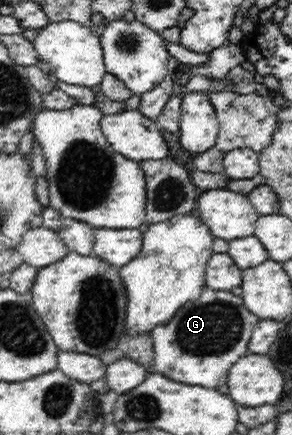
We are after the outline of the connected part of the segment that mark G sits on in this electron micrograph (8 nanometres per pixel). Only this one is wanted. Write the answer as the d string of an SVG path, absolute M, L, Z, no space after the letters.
M205 287L202 294L195 301L188 301L169 323L151 329L154 347L152 372L160 373L172 381L183 384L216 389L227 383L232 365L249 353L248 345L250 345L252 332L258 320L259 318L246 308L241 296L233 295L231 291L217 291Z

